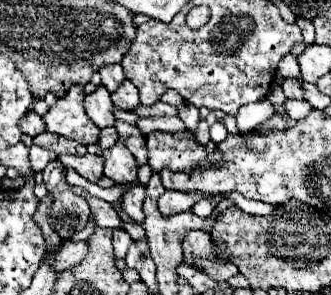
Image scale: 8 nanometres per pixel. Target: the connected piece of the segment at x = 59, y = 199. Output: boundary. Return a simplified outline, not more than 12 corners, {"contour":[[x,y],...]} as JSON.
{"contour":[[58,162],[44,168],[50,226],[60,238],[84,230],[90,206],[70,192]]}

